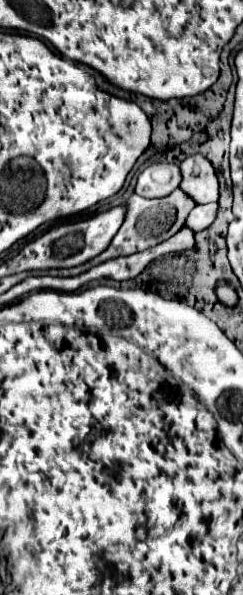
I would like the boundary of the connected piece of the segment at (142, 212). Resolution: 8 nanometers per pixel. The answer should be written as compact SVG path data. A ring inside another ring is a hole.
M175 189L171 195L167 195L163 199L145 199L145 197L139 197L139 195L131 195L125 201L123 225L117 231L117 235L113 237L111 245L99 257L93 257L91 261L79 265L81 273L99 265L99 263L103 263L103 261L107 261L107 259L113 259L113 257L119 257L119 255L133 255L133 253L149 249L153 245L163 243L165 239L169 239L173 233L177 233L185 225L185 219L187 219L187 215L193 207L195 207L195 203L181 189Z

